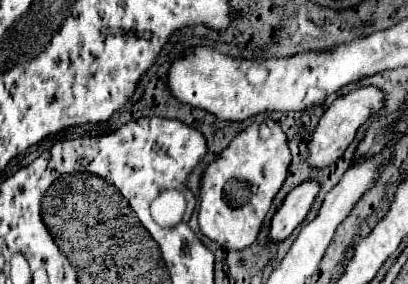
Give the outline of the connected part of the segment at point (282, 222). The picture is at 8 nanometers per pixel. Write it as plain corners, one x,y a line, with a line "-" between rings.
304,180
300,186
296,186
272,216
270,240
280,242
288,238
294,232
294,228
298,228
304,222
318,192
320,192
320,184
316,180

